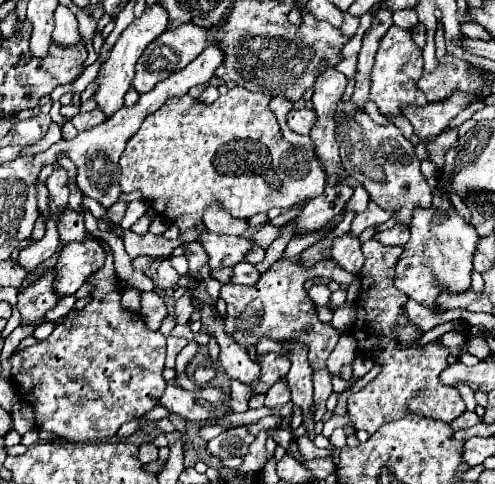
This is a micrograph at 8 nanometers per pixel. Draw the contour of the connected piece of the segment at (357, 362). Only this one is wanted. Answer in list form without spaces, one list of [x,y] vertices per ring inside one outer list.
[[[361,356],[356,357],[352,364],[353,379],[357,380],[365,376],[374,366],[373,361],[370,358],[364,358]]]

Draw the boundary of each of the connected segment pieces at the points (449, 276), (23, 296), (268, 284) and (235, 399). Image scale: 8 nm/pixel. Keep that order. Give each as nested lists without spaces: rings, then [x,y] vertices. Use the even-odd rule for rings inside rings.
[[[434,193],[432,209],[416,209],[412,225],[410,225],[410,241],[404,245],[404,251],[396,263],[394,285],[410,299],[428,307],[430,311],[440,311],[438,295],[442,291],[448,293],[464,293],[470,287],[472,275],[472,259],[478,245],[478,233],[474,227],[462,221],[462,217],[454,211],[448,197],[440,197]],[[436,209],[448,209],[446,215],[432,215]]]
[[[47,270],[38,280],[32,281],[24,291],[18,293],[18,311],[22,325],[40,325],[44,323],[46,313],[60,300],[52,291],[56,272]]]
[[[298,257],[278,259],[268,271],[260,275],[260,281],[256,285],[244,287],[244,299],[250,299],[250,303],[244,307],[244,313],[240,313],[240,317],[232,317],[232,321],[228,321],[228,315],[226,315],[224,319],[226,333],[230,333],[234,341],[240,343],[240,347],[244,347],[246,351],[256,347],[256,343],[262,337],[268,337],[278,343],[300,343],[308,347],[308,361],[312,369],[314,371],[324,369],[332,349],[338,343],[340,333],[330,323],[322,323],[318,319],[316,305],[308,297],[304,289],[304,281],[310,277],[325,274],[340,285],[350,285],[355,281],[355,275],[342,269],[333,259],[322,259],[312,269],[300,267]]]
[[[234,379],[232,385],[230,385],[230,389],[232,389],[232,409],[234,409],[236,413],[246,411],[246,409],[248,409],[248,399],[250,399],[250,395],[252,395],[250,387],[248,387],[248,385],[242,385],[240,381]]]

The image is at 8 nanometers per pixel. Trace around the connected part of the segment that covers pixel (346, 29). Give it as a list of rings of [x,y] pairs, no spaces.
[[[344,13],[344,23],[342,23],[342,27],[340,27],[340,31],[342,31],[342,35],[344,37],[354,37],[354,33],[356,33],[356,29],[358,29],[358,23],[360,23],[360,19],[356,17],[356,15],[352,15],[352,13]]]

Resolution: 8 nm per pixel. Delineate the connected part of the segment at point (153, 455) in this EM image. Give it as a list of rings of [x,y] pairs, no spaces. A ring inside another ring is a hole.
[[[145,443],[139,447],[138,457],[143,465],[154,462],[158,459],[158,448],[152,443]]]

